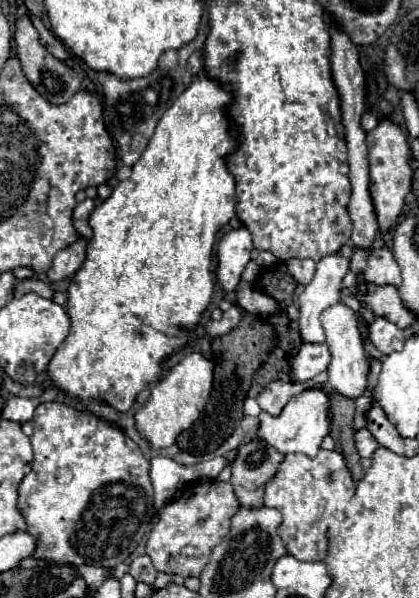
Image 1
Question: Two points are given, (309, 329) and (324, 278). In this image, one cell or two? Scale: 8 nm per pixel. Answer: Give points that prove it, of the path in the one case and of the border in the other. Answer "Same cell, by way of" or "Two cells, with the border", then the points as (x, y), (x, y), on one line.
Same cell, by way of (310, 329)

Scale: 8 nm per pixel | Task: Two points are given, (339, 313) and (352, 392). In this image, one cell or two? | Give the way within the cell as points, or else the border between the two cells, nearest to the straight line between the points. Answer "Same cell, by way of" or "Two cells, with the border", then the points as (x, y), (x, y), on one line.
Same cell, by way of (341, 349)

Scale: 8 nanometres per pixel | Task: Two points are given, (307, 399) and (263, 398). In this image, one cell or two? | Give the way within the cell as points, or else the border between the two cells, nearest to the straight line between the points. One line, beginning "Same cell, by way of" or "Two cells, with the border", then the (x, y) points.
Two cells, with the border (263, 411), (268, 412), (272, 416), (278, 416), (292, 396), (300, 394), (302, 390), (312, 388), (316, 384), (327, 383)

